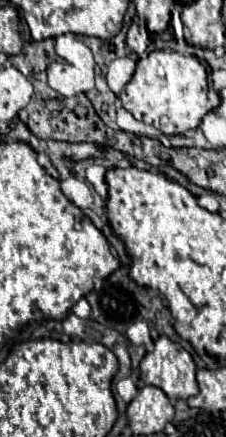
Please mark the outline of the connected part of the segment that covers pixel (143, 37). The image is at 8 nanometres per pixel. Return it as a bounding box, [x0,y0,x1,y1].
[125,23,149,55]

